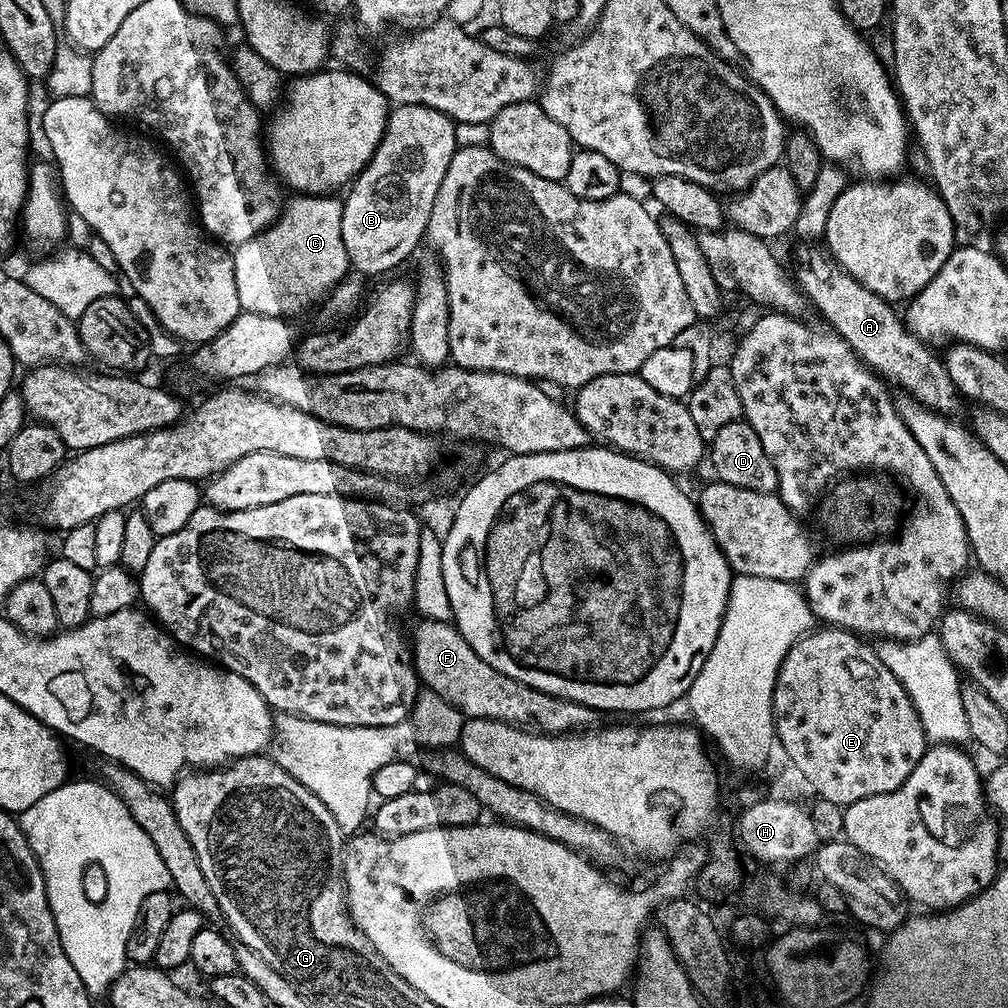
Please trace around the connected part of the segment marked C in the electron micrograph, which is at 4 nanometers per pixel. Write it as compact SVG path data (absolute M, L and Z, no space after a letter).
M332 194L293 195L276 223L250 242L235 245L231 255L243 311L295 317L296 308L308 308L316 299L317 303L349 275L346 246L342 246L342 203L336 198Z

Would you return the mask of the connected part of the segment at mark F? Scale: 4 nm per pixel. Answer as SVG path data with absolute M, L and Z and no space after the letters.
M446 620L419 621L416 628L416 641L411 641L414 653L414 667L419 683L429 692L440 695L474 720L501 720L504 724L515 724L517 728L527 728L534 732L543 732L546 736L562 736L570 732L588 730L597 723L597 709L587 708L573 700L567 700L554 694L546 694L534 686L526 686L490 666L466 642L455 623Z

